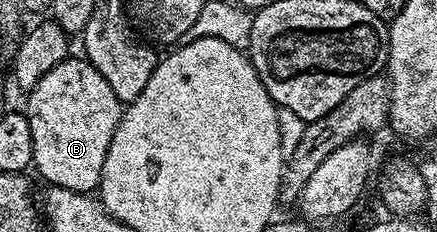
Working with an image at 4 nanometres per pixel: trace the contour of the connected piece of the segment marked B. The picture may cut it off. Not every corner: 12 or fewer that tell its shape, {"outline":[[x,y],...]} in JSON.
{"outline":[[87,58],[27,92],[34,171],[92,193],[122,104]]}

